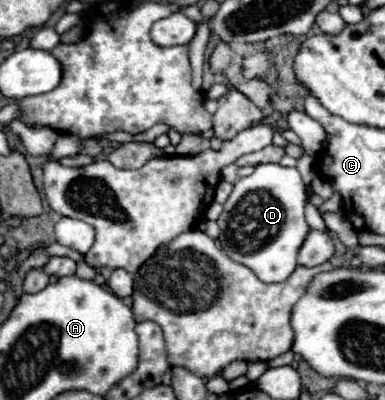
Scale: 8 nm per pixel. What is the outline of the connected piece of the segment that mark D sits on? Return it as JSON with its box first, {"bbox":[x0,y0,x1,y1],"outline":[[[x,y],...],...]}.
{"bbox":[218,165,308,283],"outline":[[[258,165],[252,175],[234,185],[218,217],[222,251],[236,263],[250,267],[264,283],[280,283],[298,267],[298,251],[308,237],[304,207],[308,191],[294,167]]]}

